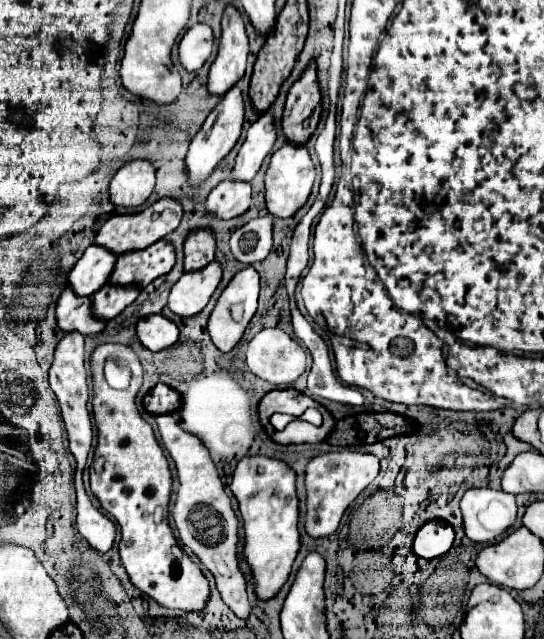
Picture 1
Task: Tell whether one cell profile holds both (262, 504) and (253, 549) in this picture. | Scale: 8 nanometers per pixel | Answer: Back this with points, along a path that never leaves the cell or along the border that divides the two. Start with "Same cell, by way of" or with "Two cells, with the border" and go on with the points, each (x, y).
Same cell, by way of (263, 527)

